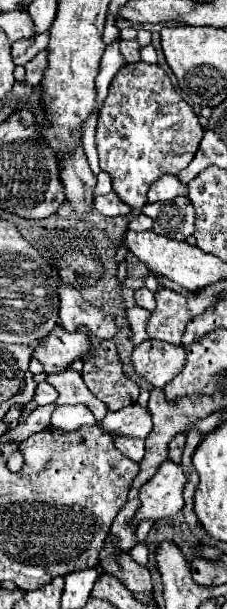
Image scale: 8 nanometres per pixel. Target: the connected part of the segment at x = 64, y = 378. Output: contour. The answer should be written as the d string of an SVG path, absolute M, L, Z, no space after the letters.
M67 369L65 373L57 373L57 377L49 375L49 381L53 381L53 385L59 391L59 397L55 401L55 405L79 405L83 403L85 407L89 407L89 411L95 415L97 423L103 421L103 417L107 415L105 403L99 401L83 383L81 373Z

